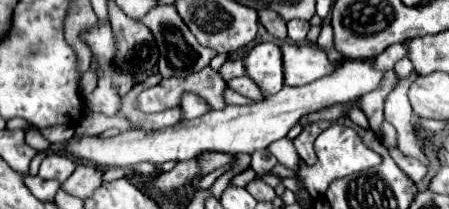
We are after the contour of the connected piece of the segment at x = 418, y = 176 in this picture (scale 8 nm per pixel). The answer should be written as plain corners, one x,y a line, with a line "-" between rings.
392,149
390,155
392,155
392,159
400,165
400,169
402,169
408,177
412,177
414,183
418,183
418,181
422,181
422,179
426,177
428,169
426,169
420,161
416,161
416,159
412,159
412,157
406,157
400,149

